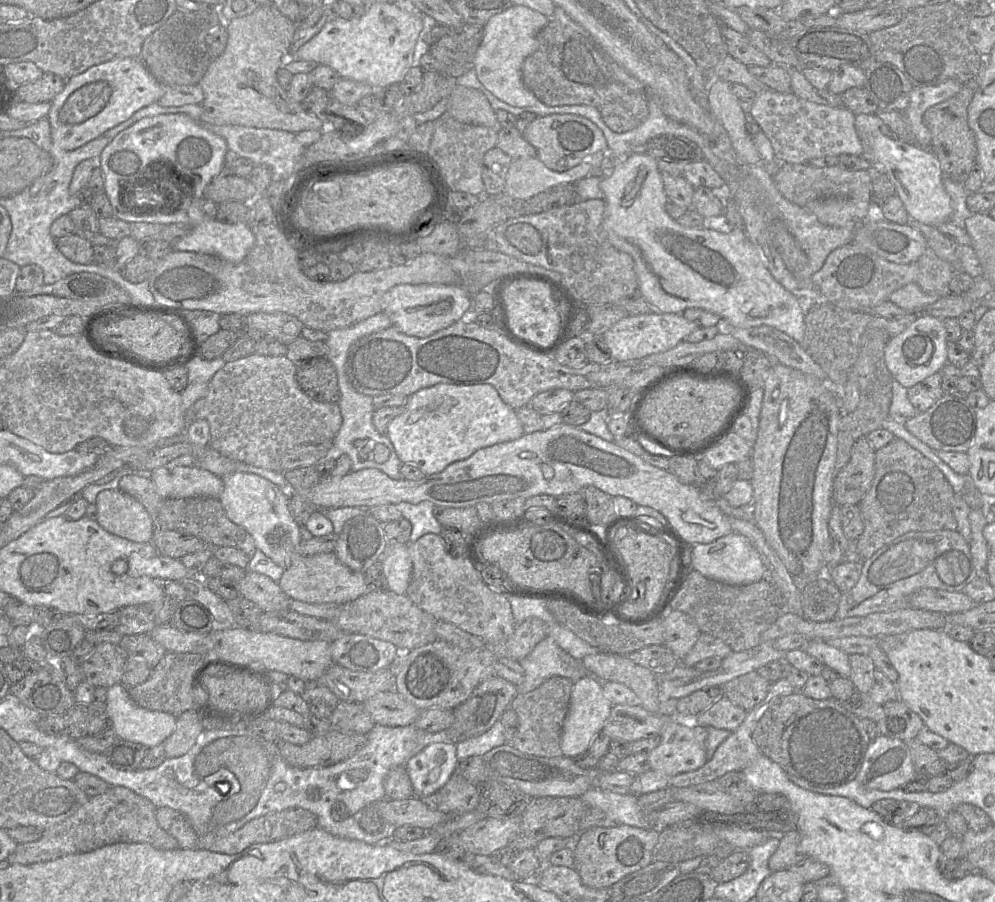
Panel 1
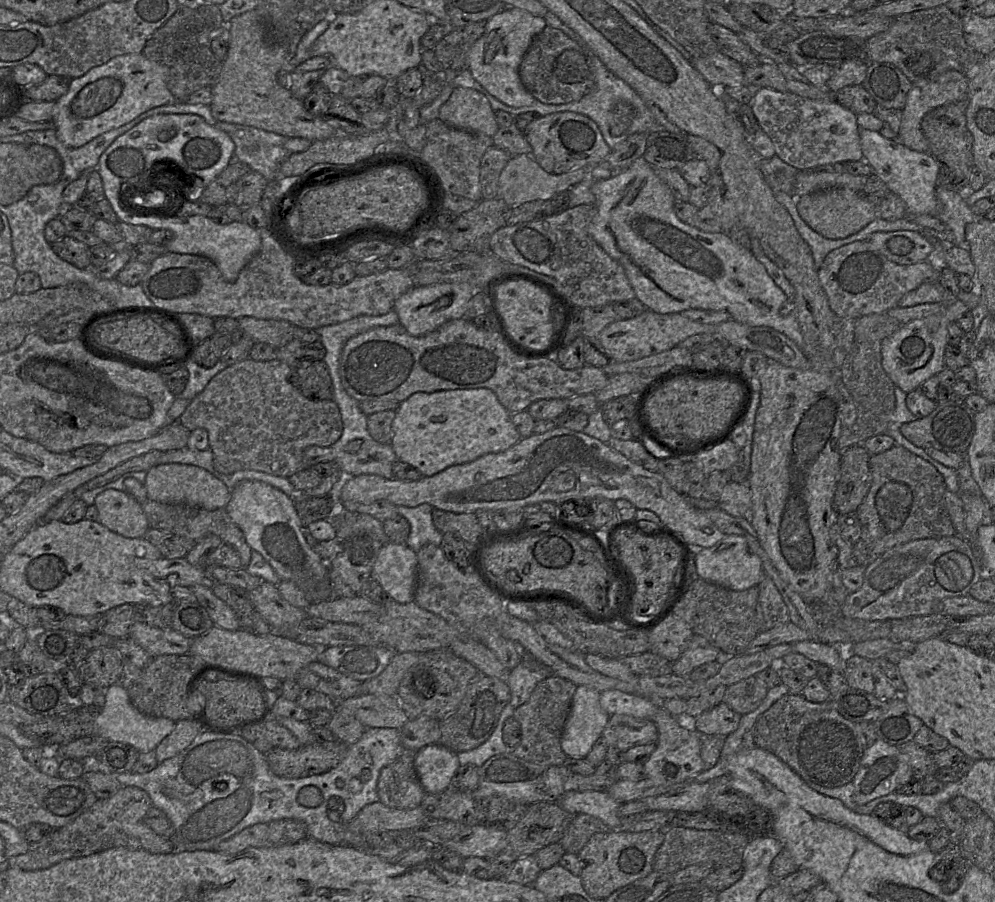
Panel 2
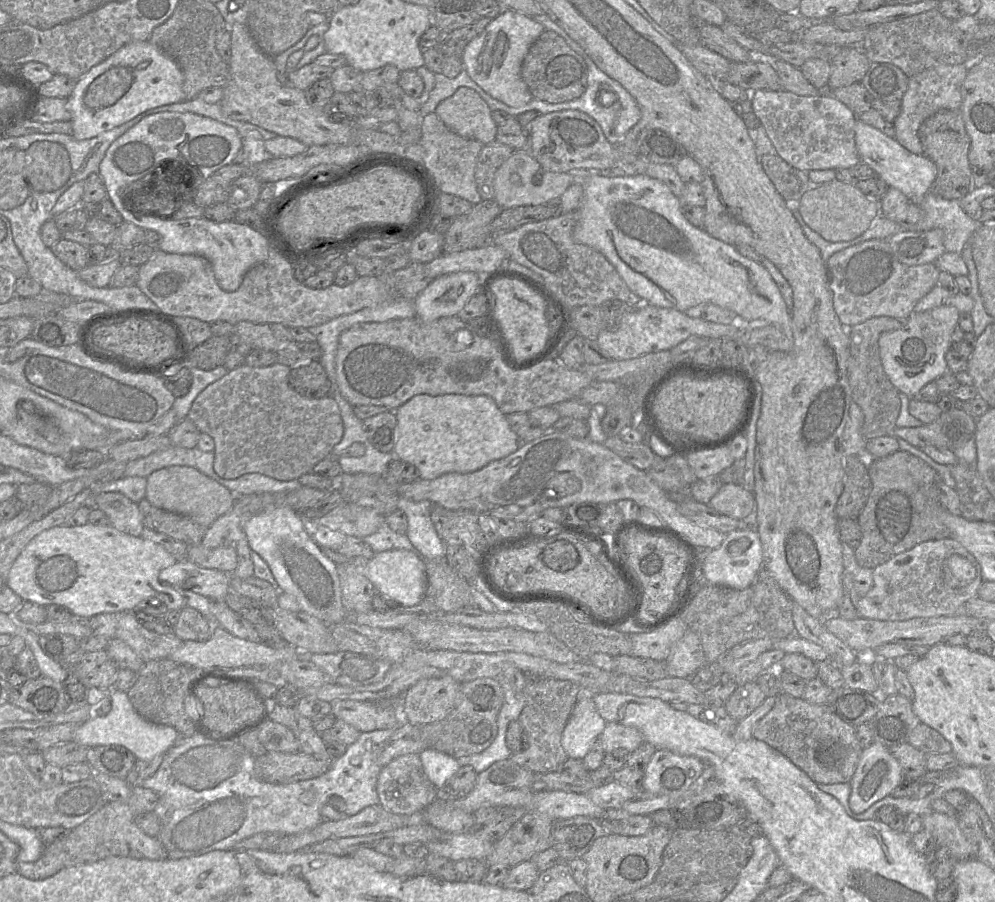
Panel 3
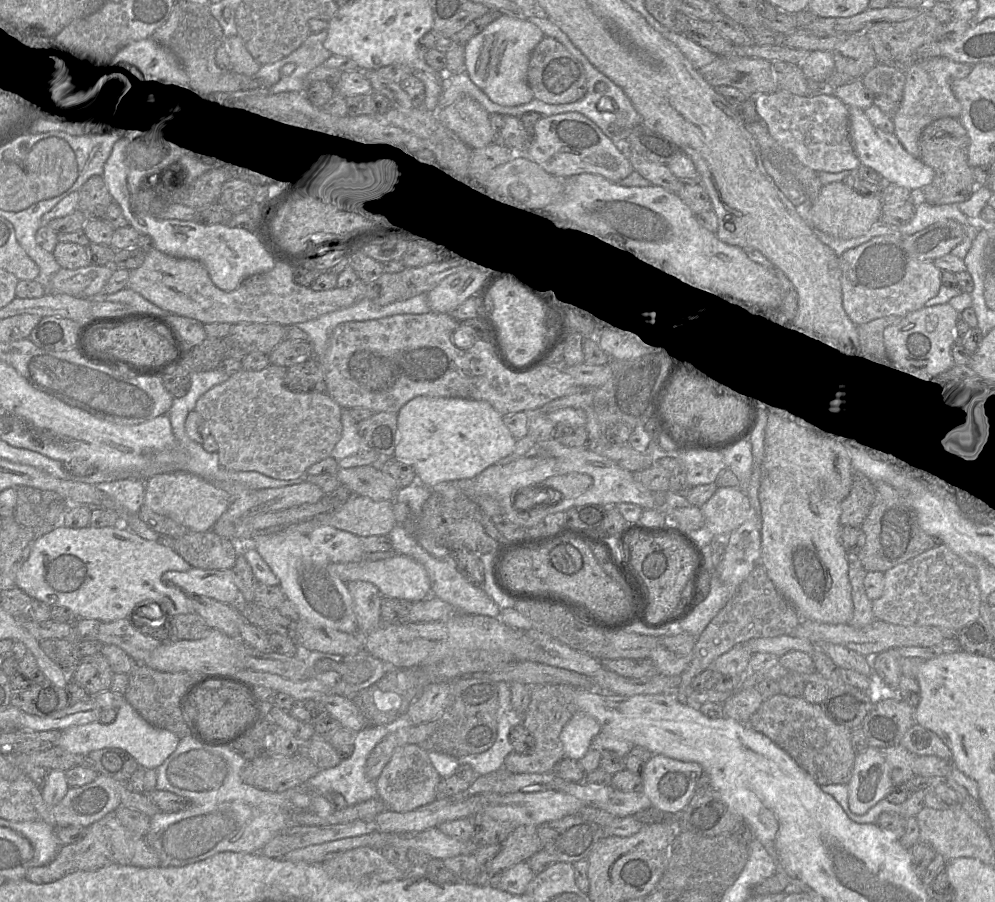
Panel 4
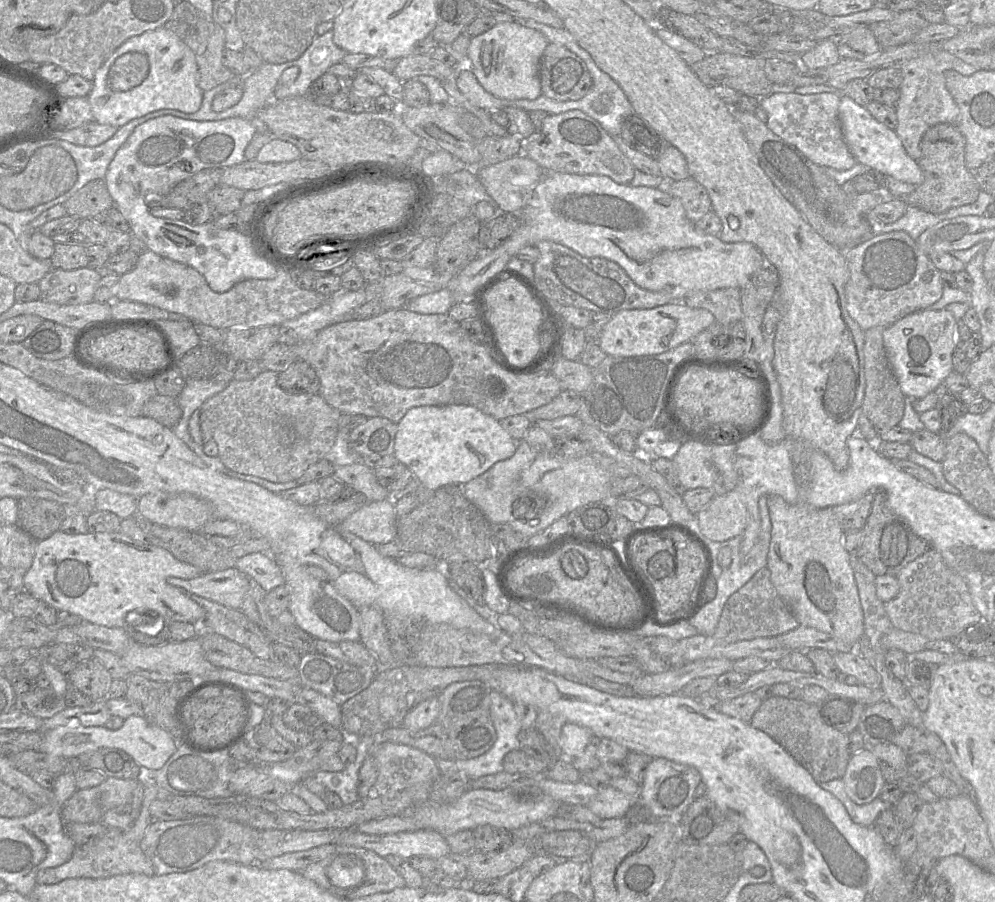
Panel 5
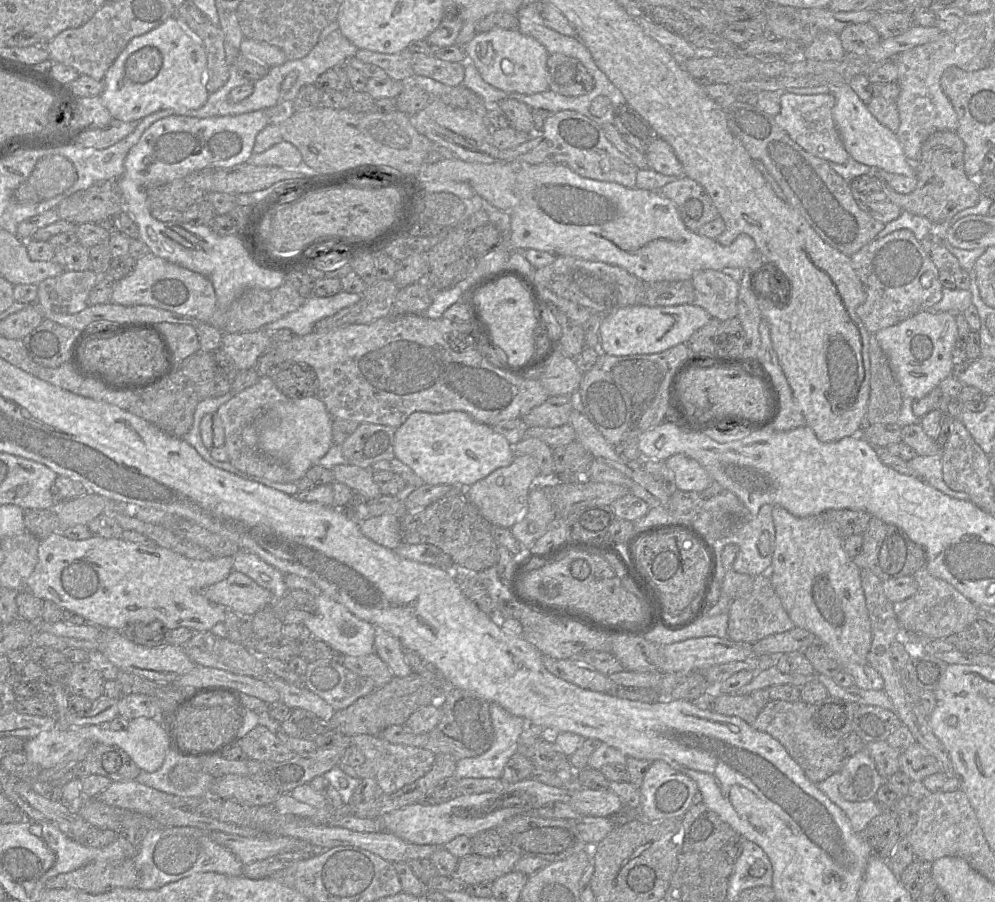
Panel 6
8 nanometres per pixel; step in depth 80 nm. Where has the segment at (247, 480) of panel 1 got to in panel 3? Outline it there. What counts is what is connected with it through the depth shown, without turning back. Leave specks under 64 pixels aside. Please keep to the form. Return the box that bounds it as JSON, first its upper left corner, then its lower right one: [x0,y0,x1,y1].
[243,506,346,627]

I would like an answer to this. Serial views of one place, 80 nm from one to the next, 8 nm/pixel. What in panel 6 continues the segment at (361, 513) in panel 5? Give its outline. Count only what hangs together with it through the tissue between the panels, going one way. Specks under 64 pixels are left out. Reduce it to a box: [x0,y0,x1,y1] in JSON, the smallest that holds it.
[359,514,402,550]

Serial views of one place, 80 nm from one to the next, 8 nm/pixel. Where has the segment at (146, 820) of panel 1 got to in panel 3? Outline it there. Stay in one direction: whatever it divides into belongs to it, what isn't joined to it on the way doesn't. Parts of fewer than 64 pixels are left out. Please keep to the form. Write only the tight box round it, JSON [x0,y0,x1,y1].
[16,786,167,880]

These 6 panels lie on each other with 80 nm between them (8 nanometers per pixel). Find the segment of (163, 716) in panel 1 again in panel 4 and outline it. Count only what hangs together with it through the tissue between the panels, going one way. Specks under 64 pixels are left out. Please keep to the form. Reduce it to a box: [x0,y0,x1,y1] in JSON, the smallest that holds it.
[57,703,180,769]

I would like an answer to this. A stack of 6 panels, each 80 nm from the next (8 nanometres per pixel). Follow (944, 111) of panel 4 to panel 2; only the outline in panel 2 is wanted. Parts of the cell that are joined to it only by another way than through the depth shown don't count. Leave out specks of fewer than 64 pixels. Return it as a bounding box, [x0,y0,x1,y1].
[897,70,969,152]

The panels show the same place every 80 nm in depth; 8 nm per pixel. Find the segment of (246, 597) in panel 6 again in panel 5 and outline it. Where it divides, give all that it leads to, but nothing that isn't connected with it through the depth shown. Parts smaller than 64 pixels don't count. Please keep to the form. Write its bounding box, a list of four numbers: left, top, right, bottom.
[167,566,249,609]

